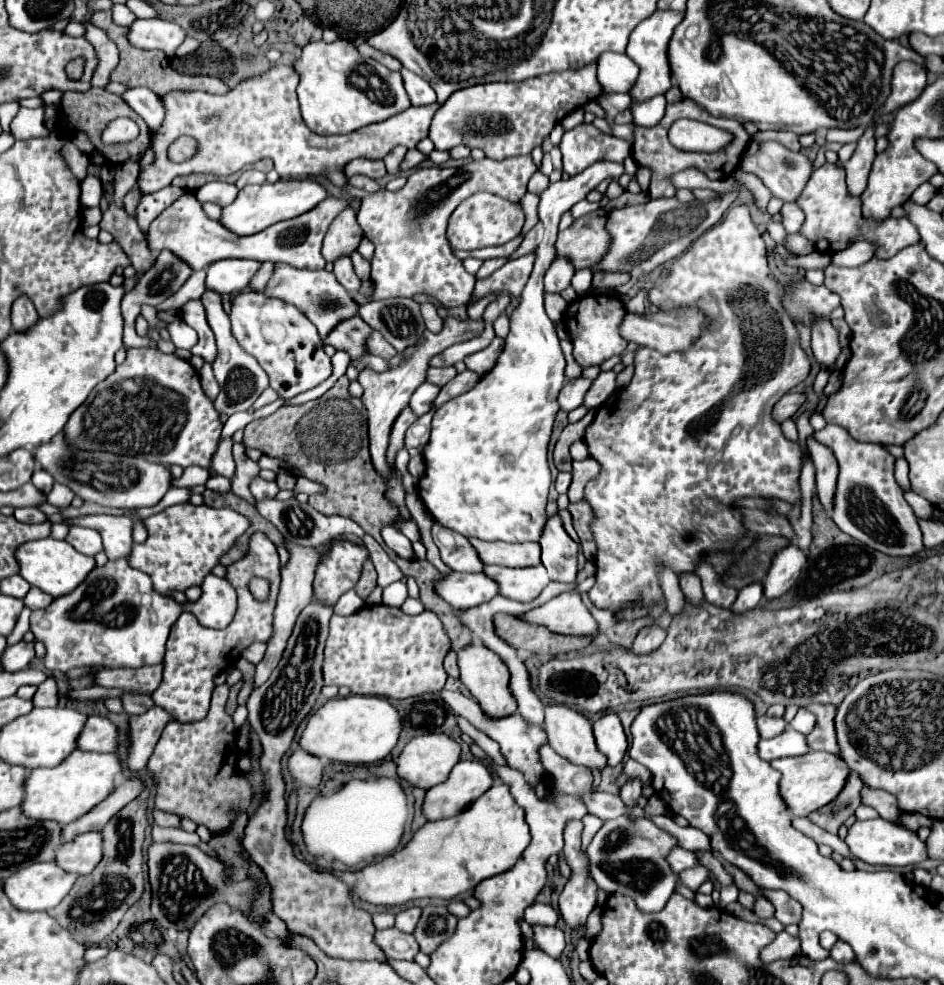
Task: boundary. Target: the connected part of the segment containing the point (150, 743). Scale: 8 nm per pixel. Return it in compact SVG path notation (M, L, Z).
M154 705L150 707L144 715L134 715L130 717L130 737L132 737L132 747L130 747L130 757L128 757L128 767L132 771L142 771L164 731L164 725L172 721L170 713L166 709Z

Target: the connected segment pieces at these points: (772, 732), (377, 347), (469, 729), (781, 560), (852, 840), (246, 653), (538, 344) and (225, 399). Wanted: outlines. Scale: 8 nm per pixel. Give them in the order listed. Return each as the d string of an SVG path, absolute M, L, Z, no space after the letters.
M768 715L758 717L758 731L760 731L762 739L770 739L770 737L780 735L786 729L786 725L788 723L784 721L784 717L768 717Z
M373 331L372 335L366 341L366 349L370 355L380 356L389 359L395 355L395 349L388 343L382 334L378 331Z
M456 715L458 726L461 731L469 735L476 744L484 751L486 754L500 766L506 766L506 760L500 752L498 743L490 739L485 733L482 733L480 730L476 729L471 725L466 719Z
M788 545L786 549L782 549L774 557L772 567L764 579L764 597L772 601L786 595L796 585L804 563L806 553L800 551L796 545Z
M870 819L870 821L856 821L850 829L848 829L848 837L846 837L846 845L850 847L850 851L860 859L866 861L870 865L890 865L890 867L898 867L898 865L918 865L922 861L926 861L926 843L918 839L916 833L906 831L904 827L898 827L890 821L884 819Z
M252 643L241 653L241 657L250 661L252 664L258 664L263 659L266 648L267 645L265 643Z
M598 161L590 165L586 171L570 177L568 181L552 183L548 189L540 193L538 217L544 223L544 239L538 251L538 263L520 295L518 309L510 315L510 333L506 337L506 345L498 357L496 367L486 373L474 389L464 395L458 395L446 401L442 407L434 411L432 417L432 435L428 445L422 449L426 471L418 481L418 495L424 501L428 513L436 523L448 527L466 538L476 537L484 541L504 541L504 543L538 543L542 529L546 525L546 503L548 489L552 485L550 469L548 469L548 441L552 435L552 425L558 413L558 393L564 385L564 355L560 349L560 341L556 335L556 327L546 315L544 309L544 273L550 267L556 249L554 241L558 235L558 223L562 213L570 211L572 205L582 201L588 191L596 189L596 185L604 179L618 179L624 173L624 165Z
M206 289L204 295L202 295L202 303L204 303L208 323L210 323L212 331L214 331L214 335L216 335L216 345L218 345L218 355L216 355L212 367L214 367L214 375L216 375L216 379L220 383L220 395L216 397L214 407L220 413L226 413L226 415L232 415L236 411L248 411L252 407L252 403L268 387L268 377L266 377L264 369L258 365L258 361L254 361L254 357L244 353L238 347L238 343L234 341L232 331L230 331L230 319L226 315L224 307L222 307L222 295L214 293L212 289Z

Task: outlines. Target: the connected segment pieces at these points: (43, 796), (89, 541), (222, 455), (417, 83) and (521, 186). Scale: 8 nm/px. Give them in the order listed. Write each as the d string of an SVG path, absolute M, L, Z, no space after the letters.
M76 749L64 763L56 767L32 769L24 785L22 809L32 819L52 819L62 825L86 815L114 789L116 775L122 771L116 753L88 753Z
M70 527L70 533L66 537L66 541L78 549L84 555L94 557L96 553L102 551L102 539L100 533L96 529L86 529L86 527Z
M224 437L220 441L220 447L218 447L218 451L214 455L214 461L212 461L212 471L218 473L218 475L224 475L226 479L232 479L234 469L236 469L234 459L232 459L232 445L234 445L232 437Z
M402 69L402 77L404 77L404 85L406 85L411 105L421 106L436 103L436 93L428 85L428 81L424 81L422 77L418 77L416 73L408 69Z
M526 155L526 157L510 157L510 159L506 159L506 161L492 161L492 159L482 159L482 161L470 161L470 163L466 163L466 165L462 165L462 167L458 167L458 169L446 169L446 167L430 167L430 169L418 169L418 171L414 171L410 177L408 177L408 183L406 183L406 187L404 189L400 189L400 191L396 191L396 193L392 193L392 191L386 191L386 189L380 189L380 191L376 191L376 193L368 193L368 191L360 191L360 195L358 195L358 199L362 201L360 203L360 211L358 211L358 223L360 223L360 227L362 227L362 231L364 231L364 235L376 245L376 251L374 251L374 259L372 259L372 281L374 281L374 299L378 301L378 299L390 299L390 297L412 297L412 295L416 295L416 293L426 293L426 295L432 295L432 297L436 297L444 307L458 307L458 305L468 305L468 301L470 301L470 295L472 295L472 289L474 289L474 283L476 283L476 275L470 275L466 269L464 269L464 265L462 265L462 261L458 259L458 257L454 257L454 253L452 253L452 249L450 249L450 243L448 243L448 239L446 239L446 225L448 225L448 217L452 215L452 211L466 199L466 197L470 197L472 193L476 193L476 191L488 191L488 193L494 193L494 195L500 195L500 197L508 197L508 201L512 201L512 203L518 203L520 201L520 197L526 193L526 185L528 185L528 179L532 177L532 173L536 171L538 167L534 165L534 161L532 161L532 157L530 155Z

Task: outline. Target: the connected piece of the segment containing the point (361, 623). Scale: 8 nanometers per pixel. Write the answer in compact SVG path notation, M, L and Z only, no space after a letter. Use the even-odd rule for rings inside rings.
M364 605L354 615L332 615L330 633L324 649L324 683L348 687L358 695L378 695L388 699L406 699L422 693L442 691L446 683L446 671L442 667L444 657L450 651L450 637L444 631L442 621L432 611L420 615L406 615L398 607L388 605Z

